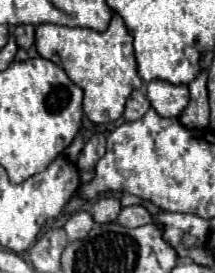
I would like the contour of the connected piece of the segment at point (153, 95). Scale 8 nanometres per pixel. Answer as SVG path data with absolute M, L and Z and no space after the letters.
M153 80L147 84L147 98L157 110L157 114L171 118L179 116L181 110L187 106L189 90L187 86L175 86L165 80Z

